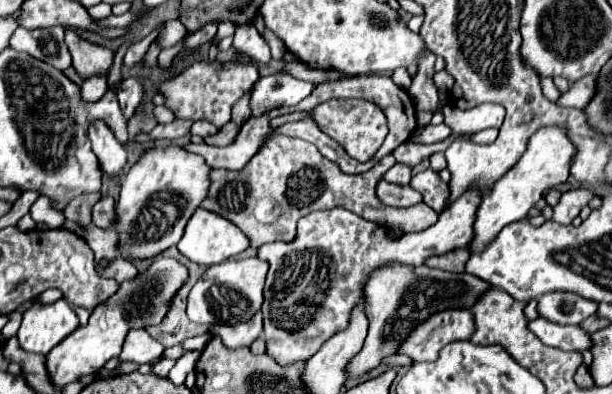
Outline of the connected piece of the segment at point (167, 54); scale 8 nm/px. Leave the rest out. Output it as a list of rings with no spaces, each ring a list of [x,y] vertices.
[[[184,36],[178,44],[174,44],[172,48],[164,48],[164,50],[160,52],[160,56],[158,56],[158,64],[160,64],[160,68],[166,68],[166,66],[174,60],[174,56],[176,56],[178,52],[184,50],[184,40],[186,40],[186,36]]]

